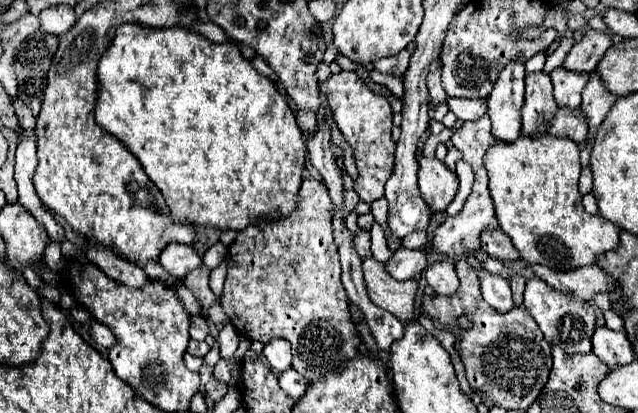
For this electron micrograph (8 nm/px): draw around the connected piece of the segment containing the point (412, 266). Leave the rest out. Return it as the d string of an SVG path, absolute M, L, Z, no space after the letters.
M400 247L398 251L394 251L394 255L384 265L386 265L386 271L396 281L408 281L424 271L426 251L410 251L410 249Z

